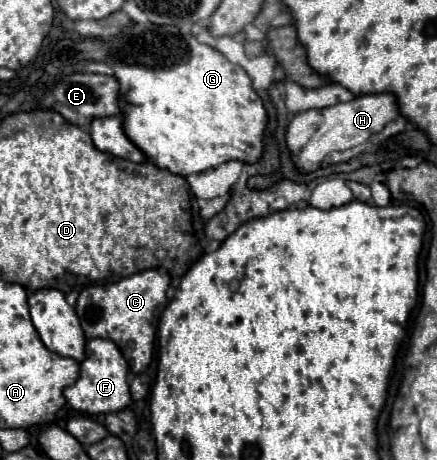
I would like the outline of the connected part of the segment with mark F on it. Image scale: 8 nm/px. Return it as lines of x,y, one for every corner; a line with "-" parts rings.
89,340
87,342
87,358
81,362
81,376
79,380
65,388
65,398
67,404
79,412
79,414
111,414
111,412
121,412
131,406
131,394
129,394
129,384
127,384
127,372
129,366
125,358
121,356
119,348
111,340

